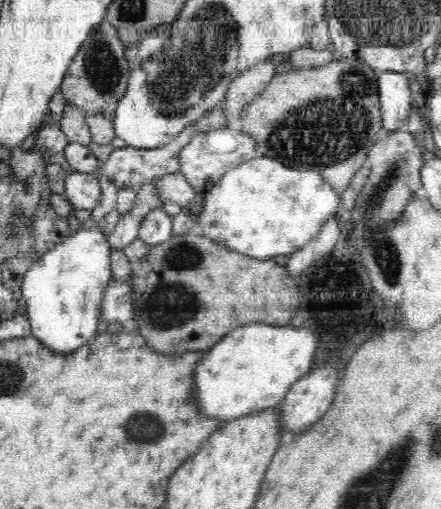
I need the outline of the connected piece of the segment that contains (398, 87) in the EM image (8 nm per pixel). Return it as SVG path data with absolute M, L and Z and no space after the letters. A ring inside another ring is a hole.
M395 71L379 73L378 100L381 101L382 130L387 134L404 129L413 102L407 75Z

